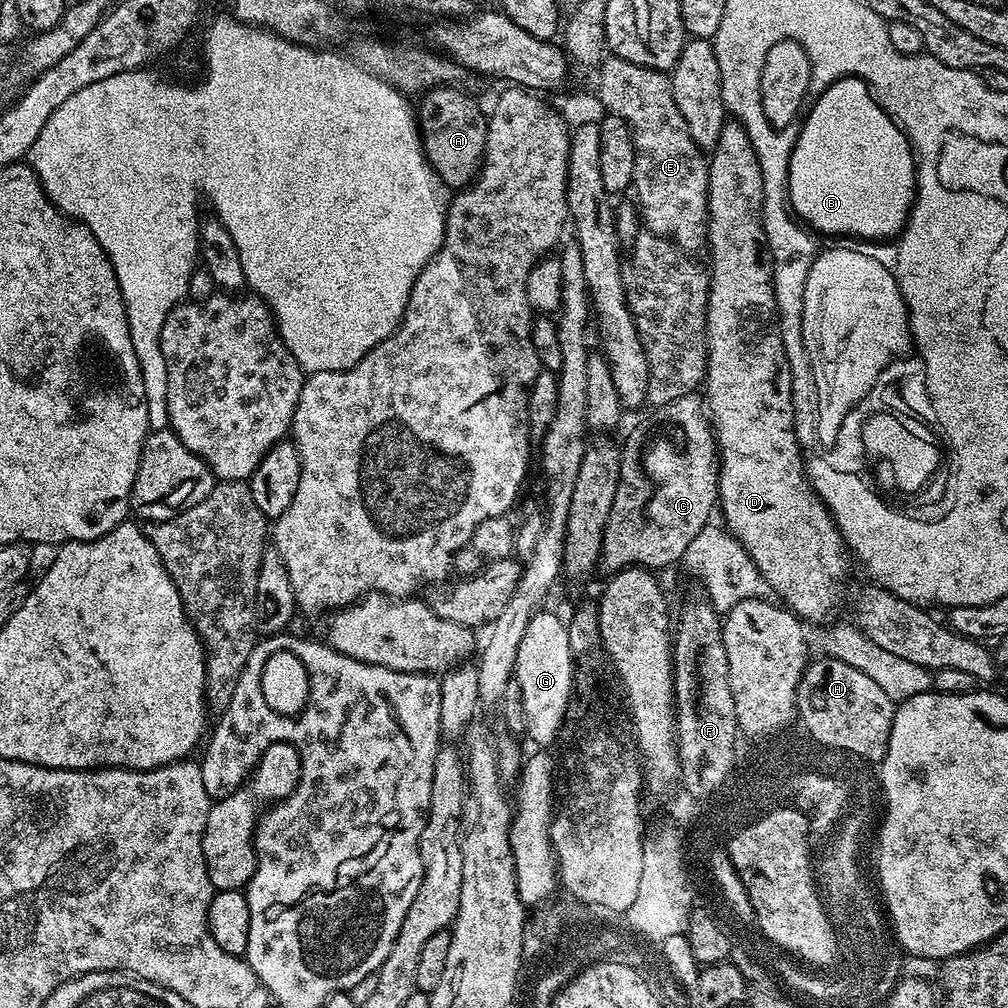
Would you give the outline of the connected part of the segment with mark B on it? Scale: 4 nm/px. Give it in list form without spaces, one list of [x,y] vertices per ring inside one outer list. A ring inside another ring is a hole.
[[[840,77],[821,92],[812,102],[810,112],[803,117],[799,134],[796,136],[795,146],[791,150],[791,158],[788,163],[788,187],[786,200],[791,211],[813,231],[824,234],[852,235],[858,238],[866,238],[874,242],[884,242],[897,237],[907,225],[907,219],[911,215],[912,205],[915,203],[915,155],[911,147],[911,141],[897,124],[895,119],[877,103],[873,91],[865,85],[861,77]]]

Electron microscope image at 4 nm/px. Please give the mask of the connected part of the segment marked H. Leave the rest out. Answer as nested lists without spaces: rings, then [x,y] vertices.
[[[829,655],[823,659],[813,659],[804,669],[799,686],[801,705],[797,708],[798,720],[806,730],[815,732],[820,740],[852,748],[852,751],[863,752],[864,756],[885,755],[897,709],[888,693],[891,691],[874,682],[874,678],[862,674],[862,670],[846,666],[846,662]]]

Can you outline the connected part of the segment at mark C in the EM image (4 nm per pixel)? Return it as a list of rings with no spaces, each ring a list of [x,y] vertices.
[[[699,391],[686,394],[682,398],[674,398],[674,402],[652,410],[648,416],[648,421],[638,425],[625,438],[624,444],[622,443],[620,448],[620,477],[618,478],[618,486],[614,490],[614,506],[610,506],[610,518],[606,522],[604,541],[600,551],[603,567],[608,567],[609,573],[615,574],[621,568],[635,568],[637,566],[657,570],[656,568],[668,568],[671,564],[679,565],[683,561],[686,546],[690,546],[690,542],[698,535],[698,530],[702,530],[702,526],[706,526],[713,519],[712,508],[714,512],[720,494],[720,454],[721,451],[716,446],[716,433],[708,415],[705,397]]]

